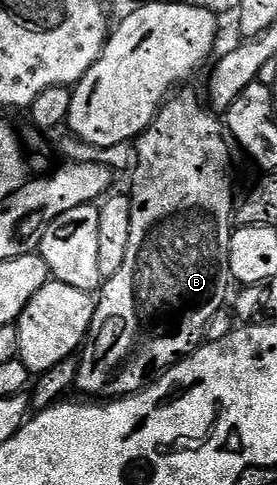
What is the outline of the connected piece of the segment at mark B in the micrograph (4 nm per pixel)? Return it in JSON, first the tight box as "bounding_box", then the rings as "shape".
{"bounding_box":[76,90,235,400],"shape":[[[184,90],[162,105],[153,123],[135,142],[137,171],[133,174],[133,215],[127,256],[119,272],[104,279],[99,291],[101,299],[96,299],[93,322],[77,364],[76,389],[94,394],[97,400],[123,398],[144,390],[150,380],[181,359],[188,358],[202,345],[212,317],[227,306],[225,297],[231,287],[229,245],[234,231],[235,209],[234,147],[224,121],[203,98],[201,103],[199,95]]]}

